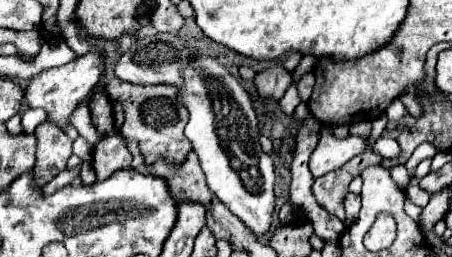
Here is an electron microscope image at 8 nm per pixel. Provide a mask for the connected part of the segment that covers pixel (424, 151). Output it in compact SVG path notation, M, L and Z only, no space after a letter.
M423 142L423 146L419 146L419 148L413 152L413 156L405 162L405 168L407 168L407 172L409 172L409 180L413 178L415 166L417 166L421 160L425 160L425 158L433 158L433 156L435 156L435 150Z

